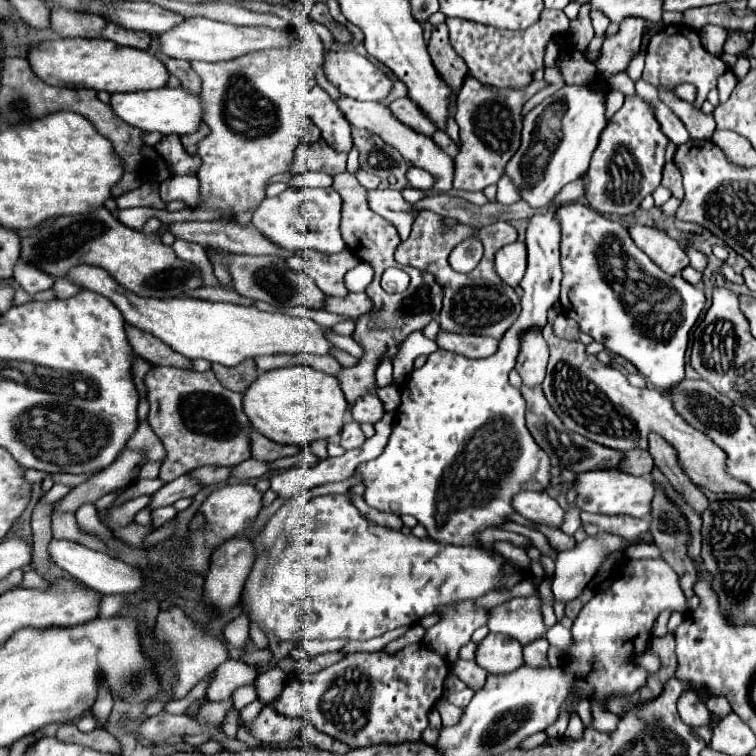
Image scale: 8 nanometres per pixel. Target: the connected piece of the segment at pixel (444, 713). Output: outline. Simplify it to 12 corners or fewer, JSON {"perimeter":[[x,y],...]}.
{"perimeter":[[445,697],[436,710],[444,727],[455,725],[463,709],[448,703]]}

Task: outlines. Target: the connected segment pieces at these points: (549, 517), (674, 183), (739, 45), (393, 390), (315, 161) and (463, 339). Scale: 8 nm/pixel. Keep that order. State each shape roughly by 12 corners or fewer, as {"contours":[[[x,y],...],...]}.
{"contours":[[[547,493],[515,495],[515,511],[559,529],[565,511]],[[665,163],[661,185],[673,197],[683,199],[679,169]],[[735,31],[727,37],[725,53],[749,51],[753,39]],[[377,387],[377,397],[385,411],[397,411],[401,402],[401,387]],[[323,139],[303,143],[293,173],[345,171],[347,153],[333,151]],[[439,331],[441,349],[469,359],[497,351],[497,341],[479,335]]]}

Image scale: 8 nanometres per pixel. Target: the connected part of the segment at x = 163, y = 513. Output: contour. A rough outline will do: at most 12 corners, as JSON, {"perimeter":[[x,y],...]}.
{"perimeter":[[159,507],[151,513],[155,529],[173,519],[173,507]]}

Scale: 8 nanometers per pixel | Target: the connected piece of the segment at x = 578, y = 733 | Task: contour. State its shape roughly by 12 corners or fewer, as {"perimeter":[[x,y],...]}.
{"perimeter":[[579,715],[569,719],[565,735],[569,739],[581,739],[585,731]]}

